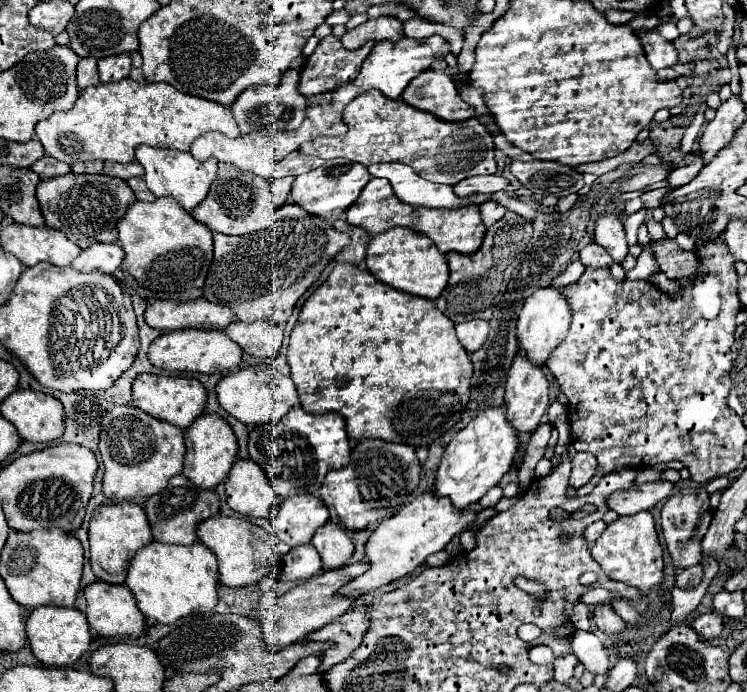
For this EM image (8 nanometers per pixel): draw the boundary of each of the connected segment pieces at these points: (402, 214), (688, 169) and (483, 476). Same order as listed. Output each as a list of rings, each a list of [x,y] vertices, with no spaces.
[[[372,178],[360,198],[348,208],[346,220],[352,226],[364,228],[368,234],[376,236],[380,232],[386,232],[394,226],[406,226],[412,228],[424,236],[428,236],[436,248],[442,254],[448,252],[460,252],[460,254],[474,254],[486,236],[486,226],[482,224],[480,210],[476,204],[460,206],[460,208],[450,208],[450,210],[432,210],[432,208],[412,208],[408,204],[400,204],[398,198],[394,196],[394,190],[386,178]]]
[[[696,150],[694,152],[694,156],[696,156],[696,160],[692,162],[692,164],[688,164],[688,166],[684,166],[684,168],[678,168],[678,170],[672,170],[670,172],[670,176],[668,176],[668,180],[670,180],[670,184],[668,184],[668,190],[672,190],[672,188],[676,188],[676,186],[682,186],[682,184],[688,184],[700,170],[702,170],[702,158],[700,158],[700,152]]]
[[[504,406],[496,410],[482,410],[474,420],[470,420],[466,428],[456,432],[450,444],[446,446],[436,472],[434,496],[450,498],[458,510],[468,508],[500,482],[500,478],[510,470],[516,452],[516,430],[508,426]]]

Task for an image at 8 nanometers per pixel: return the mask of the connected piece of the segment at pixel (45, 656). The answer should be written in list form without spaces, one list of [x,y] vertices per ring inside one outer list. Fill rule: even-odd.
[[[54,606],[36,608],[28,616],[26,634],[36,660],[46,664],[48,668],[68,666],[90,648],[90,628],[86,622],[86,614],[76,608],[54,608]]]

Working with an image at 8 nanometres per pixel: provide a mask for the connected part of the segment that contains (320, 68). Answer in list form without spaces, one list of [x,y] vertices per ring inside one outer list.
[[[326,36],[300,72],[300,94],[310,98],[332,90],[338,82],[352,80],[372,48],[374,42],[366,42],[360,50],[350,52],[336,36]]]

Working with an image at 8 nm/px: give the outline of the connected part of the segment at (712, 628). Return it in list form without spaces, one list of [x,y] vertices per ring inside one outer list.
[[[702,614],[702,616],[694,618],[690,626],[700,634],[702,640],[712,640],[712,638],[720,636],[722,624],[724,624],[722,616],[718,616],[718,614]]]

